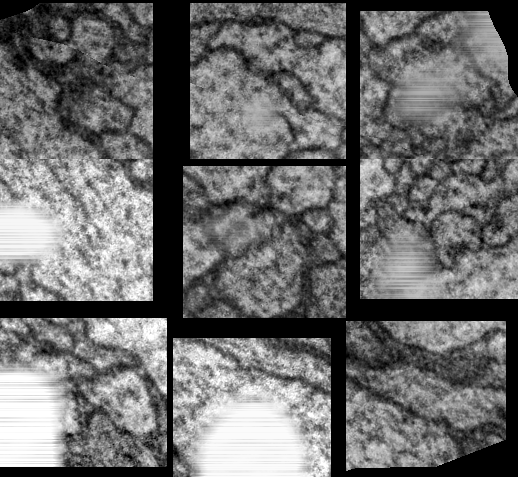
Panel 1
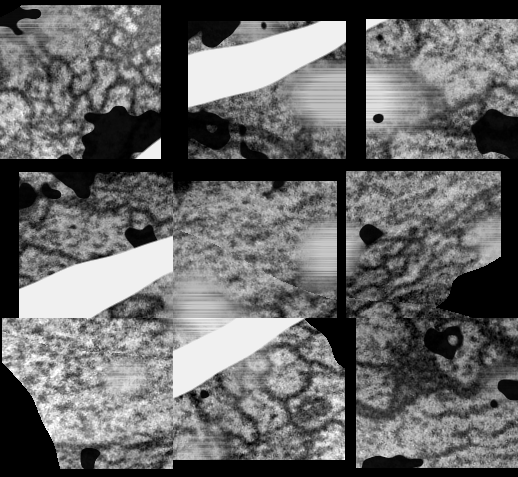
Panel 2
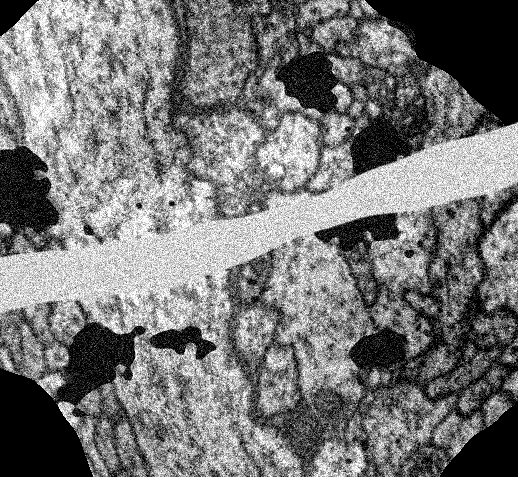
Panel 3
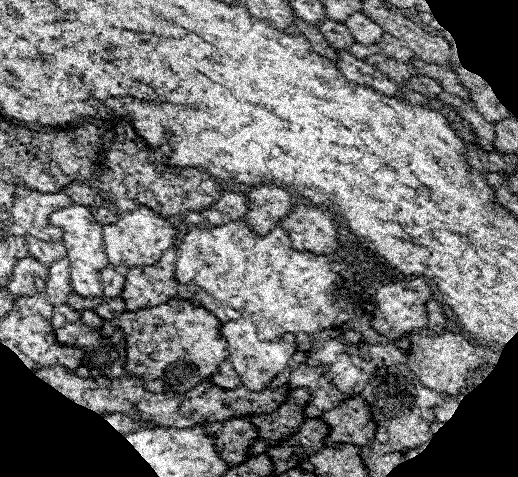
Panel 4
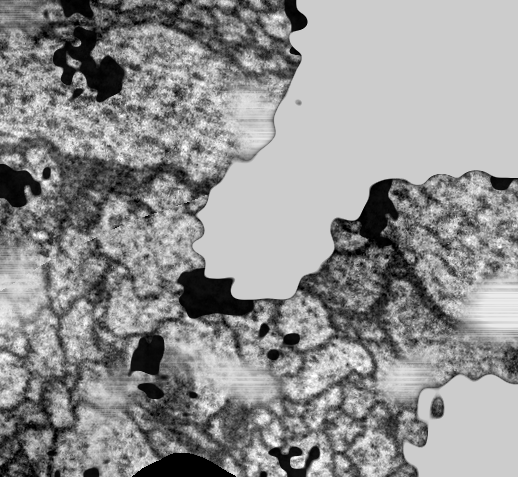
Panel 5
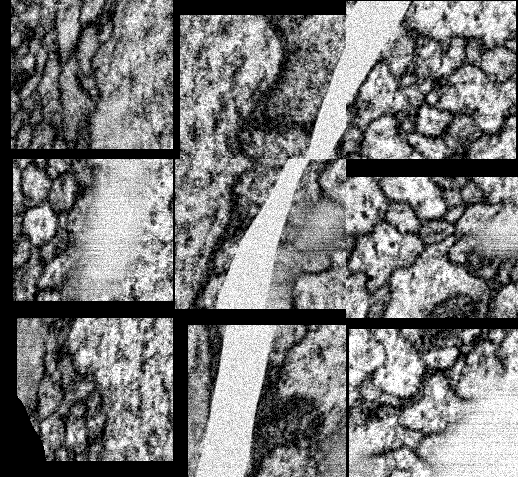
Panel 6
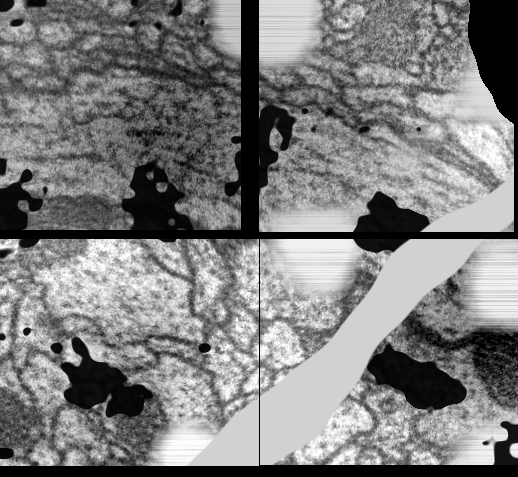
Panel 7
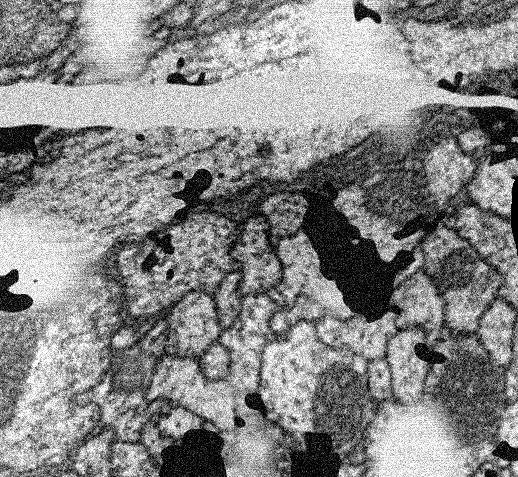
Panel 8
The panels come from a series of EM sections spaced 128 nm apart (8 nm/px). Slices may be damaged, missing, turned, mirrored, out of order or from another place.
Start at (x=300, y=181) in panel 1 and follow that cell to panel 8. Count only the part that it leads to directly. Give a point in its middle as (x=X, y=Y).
(x=194, y=321)

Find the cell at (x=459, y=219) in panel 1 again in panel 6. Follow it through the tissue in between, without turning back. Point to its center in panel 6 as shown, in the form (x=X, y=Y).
(x=433, y=62)

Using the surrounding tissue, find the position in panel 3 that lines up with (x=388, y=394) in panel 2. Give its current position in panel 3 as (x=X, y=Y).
(x=279, y=416)

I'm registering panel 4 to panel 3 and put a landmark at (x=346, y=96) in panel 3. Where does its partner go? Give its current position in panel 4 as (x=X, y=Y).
(x=86, y=292)

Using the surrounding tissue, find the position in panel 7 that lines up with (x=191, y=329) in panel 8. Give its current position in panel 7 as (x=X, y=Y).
(x=287, y=350)

